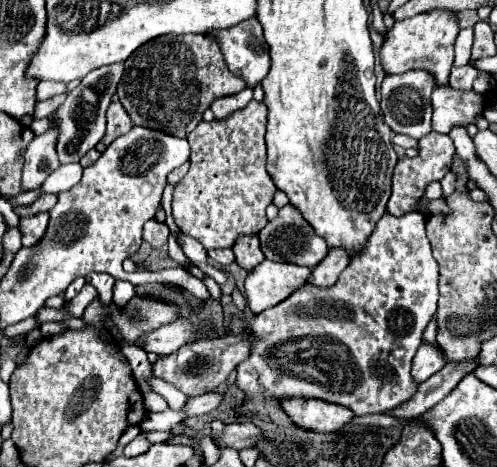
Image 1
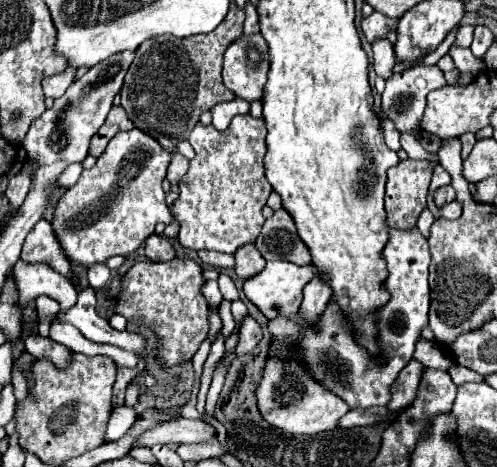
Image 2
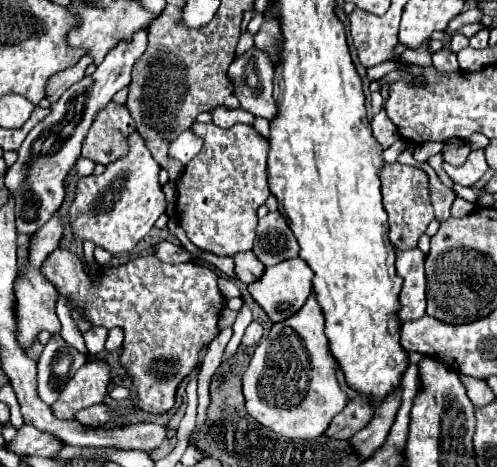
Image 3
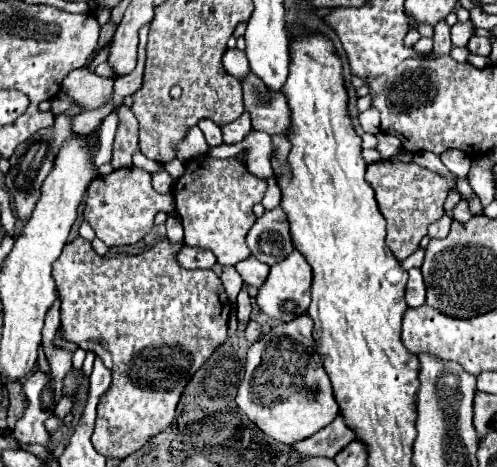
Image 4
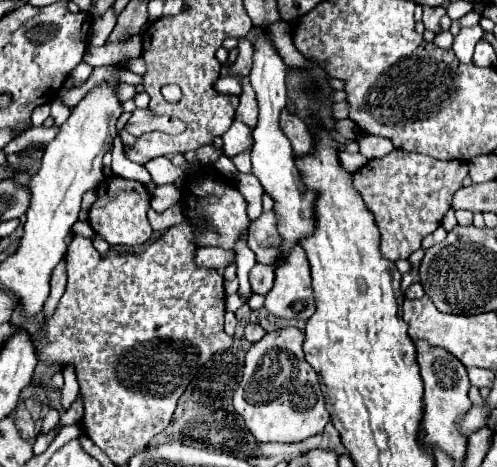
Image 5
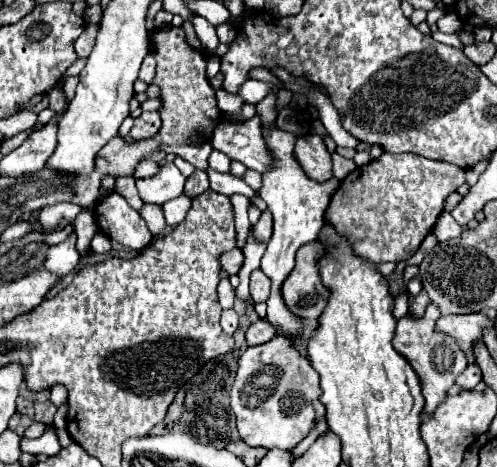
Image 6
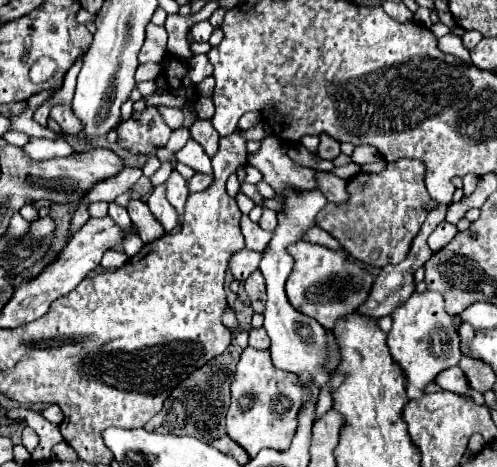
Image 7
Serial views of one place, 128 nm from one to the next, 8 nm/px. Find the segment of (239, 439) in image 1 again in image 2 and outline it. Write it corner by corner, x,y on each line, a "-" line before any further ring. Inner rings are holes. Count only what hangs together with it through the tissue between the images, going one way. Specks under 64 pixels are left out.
202,418
198,420
172,420
172,422
164,422
158,424
154,428
148,428
146,432
142,432
130,448
152,448
156,444
184,444
184,442
206,442
210,438
214,438
216,432
214,428
204,422

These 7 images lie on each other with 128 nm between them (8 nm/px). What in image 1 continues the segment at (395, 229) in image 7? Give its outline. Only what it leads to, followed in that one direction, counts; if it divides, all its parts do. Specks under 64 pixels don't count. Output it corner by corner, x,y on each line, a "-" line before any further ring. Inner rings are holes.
430,132
430,134
422,136
420,138
420,152
418,152
418,156
416,158
400,158
396,168
394,168
392,196
388,200
388,214
404,216
408,212
416,212
418,202
422,200
426,186
430,182
434,182
434,180
442,180
450,172
452,154
454,154
454,144
452,144
450,136
438,134
438,132

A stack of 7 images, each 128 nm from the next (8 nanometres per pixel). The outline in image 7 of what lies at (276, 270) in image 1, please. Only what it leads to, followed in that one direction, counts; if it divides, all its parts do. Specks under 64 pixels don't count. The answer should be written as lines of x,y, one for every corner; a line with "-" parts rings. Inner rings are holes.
296,242
288,246
288,254
294,258
294,268
286,280
286,296
298,312
316,318
326,330
334,330
340,318
352,314
368,300
376,278
360,264
350,262
346,250
330,250
320,244

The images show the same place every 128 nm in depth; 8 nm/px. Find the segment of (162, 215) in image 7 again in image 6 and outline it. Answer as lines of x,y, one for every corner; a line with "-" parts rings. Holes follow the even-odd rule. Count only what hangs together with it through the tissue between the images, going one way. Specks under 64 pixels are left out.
180,196
176,200
168,200
168,202
162,204
162,210
164,210
166,224
168,226
176,226
186,218
186,212
190,210
190,198

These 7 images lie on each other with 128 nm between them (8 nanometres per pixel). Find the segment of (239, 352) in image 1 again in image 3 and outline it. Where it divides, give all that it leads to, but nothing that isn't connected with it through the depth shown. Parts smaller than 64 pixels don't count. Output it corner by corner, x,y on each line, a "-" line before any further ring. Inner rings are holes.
252,322
252,324
246,328
246,334
244,334
244,338
242,338
242,344
244,344
244,346
256,346
256,344
260,342
262,334
264,334
262,326
260,326
258,322

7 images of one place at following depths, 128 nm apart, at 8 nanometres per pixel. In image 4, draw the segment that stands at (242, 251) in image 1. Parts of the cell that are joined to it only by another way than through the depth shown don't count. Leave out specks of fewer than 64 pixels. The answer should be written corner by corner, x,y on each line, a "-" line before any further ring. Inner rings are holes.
254,256
246,258
244,262
240,262
236,266
238,274
242,276
242,280
248,284
248,286
254,286
254,288
260,288
264,284
264,280
268,278
268,272
270,272
270,266
262,264
260,260
256,260

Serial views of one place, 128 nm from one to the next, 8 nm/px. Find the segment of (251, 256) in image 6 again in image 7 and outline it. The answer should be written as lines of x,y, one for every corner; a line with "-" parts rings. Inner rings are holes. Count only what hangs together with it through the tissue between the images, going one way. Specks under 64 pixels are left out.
242,216
240,220
240,232
246,240
246,248
248,250
256,250
256,252
264,252
264,246
270,240
270,232
262,230
258,224
254,224
248,216

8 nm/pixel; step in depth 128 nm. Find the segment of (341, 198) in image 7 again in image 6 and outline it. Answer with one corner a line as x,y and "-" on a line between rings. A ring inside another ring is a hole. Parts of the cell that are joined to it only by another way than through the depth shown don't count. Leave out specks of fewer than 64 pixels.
316,134
298,136
296,158
308,178
316,182
326,182
332,178
332,160
330,152
324,146
324,140

